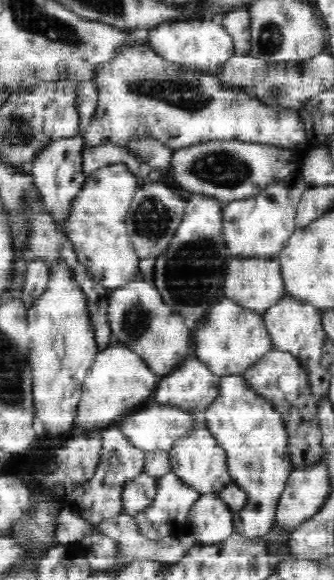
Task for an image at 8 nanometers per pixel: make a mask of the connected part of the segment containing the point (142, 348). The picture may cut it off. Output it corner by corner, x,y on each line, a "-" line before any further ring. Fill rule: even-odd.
135,279
112,289
108,305
107,317
114,341
143,357
147,366
159,376
171,373
189,356
191,332
185,328
185,318
165,303
154,283

